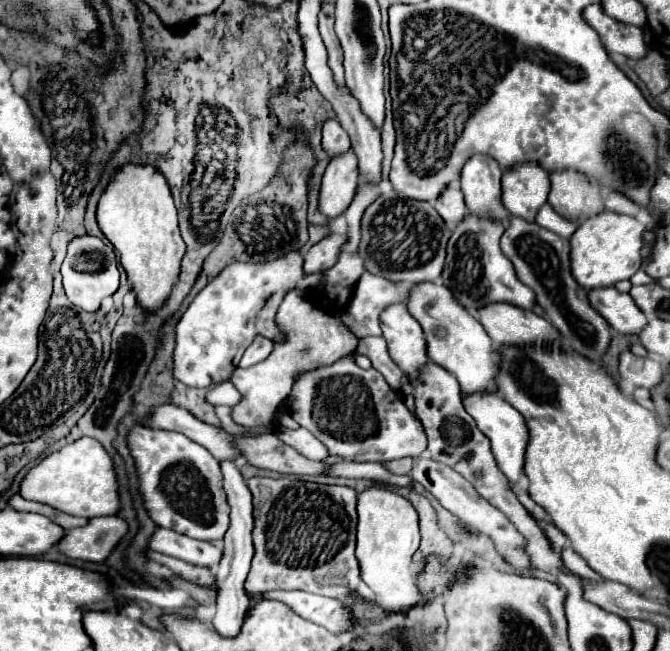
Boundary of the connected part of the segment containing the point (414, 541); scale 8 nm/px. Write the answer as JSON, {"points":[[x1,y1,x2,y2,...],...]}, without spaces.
{"points":[[369,486,361,494,357,494,357,560,361,566,361,578,363,582,375,592,375,604,377,608,385,612,407,612,409,608,423,602,423,594,417,586,417,576,411,570,411,558,419,546,419,524,417,524,417,512,411,506,407,498,397,494,395,490,387,486]]}

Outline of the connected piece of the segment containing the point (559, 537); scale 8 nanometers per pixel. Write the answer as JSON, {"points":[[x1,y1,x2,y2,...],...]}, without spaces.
{"points":[[539,522,539,526,545,530,545,534,549,534,549,540,553,542,553,548,555,548,557,552,561,552,563,544,567,542,565,534,563,534,563,532,561,532,557,526,553,526,553,524,547,524,547,522]]}

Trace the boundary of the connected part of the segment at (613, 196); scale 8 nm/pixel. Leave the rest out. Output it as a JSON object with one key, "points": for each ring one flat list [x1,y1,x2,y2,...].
{"points":[[609,192,609,196,605,198,605,208,617,214,627,214,627,216,639,216,641,214,641,206,635,204,631,198,627,198,621,192]]}

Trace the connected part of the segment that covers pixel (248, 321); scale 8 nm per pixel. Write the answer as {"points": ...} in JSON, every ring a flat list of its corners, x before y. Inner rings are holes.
{"points":[[287,252,277,256,275,260,265,262,233,262,227,268,223,268,189,304,185,314,179,318,177,324,177,340,175,340,175,352,173,352,173,376,181,380,187,386,193,388,207,388,211,384,229,380,233,370,237,368,243,352,247,350,249,342,257,336,265,336,273,342,285,342,285,334,275,322,275,314,279,304,283,302,288,293,283,286,275,286,277,282,283,282,283,270,301,270,303,268,303,256,299,252]]}

